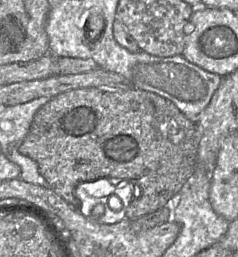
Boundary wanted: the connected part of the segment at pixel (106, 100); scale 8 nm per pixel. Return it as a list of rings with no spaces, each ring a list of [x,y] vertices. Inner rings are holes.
[[[75,89],[53,97],[47,104],[36,112],[29,133],[20,144],[18,151],[20,154],[31,158],[37,163],[39,172],[45,178],[48,188],[51,188],[57,195],[59,195],[76,210],[78,210],[80,206],[80,201],[75,196],[75,188],[80,183],[94,182],[98,179],[108,179],[116,186],[120,184],[119,181],[132,183],[134,199],[127,208],[126,218],[130,221],[134,221],[142,216],[165,207],[168,203],[172,203],[176,199],[176,196],[179,194],[184,184],[192,175],[197,160],[196,123],[189,120],[172,102],[148,91],[139,89]]]

